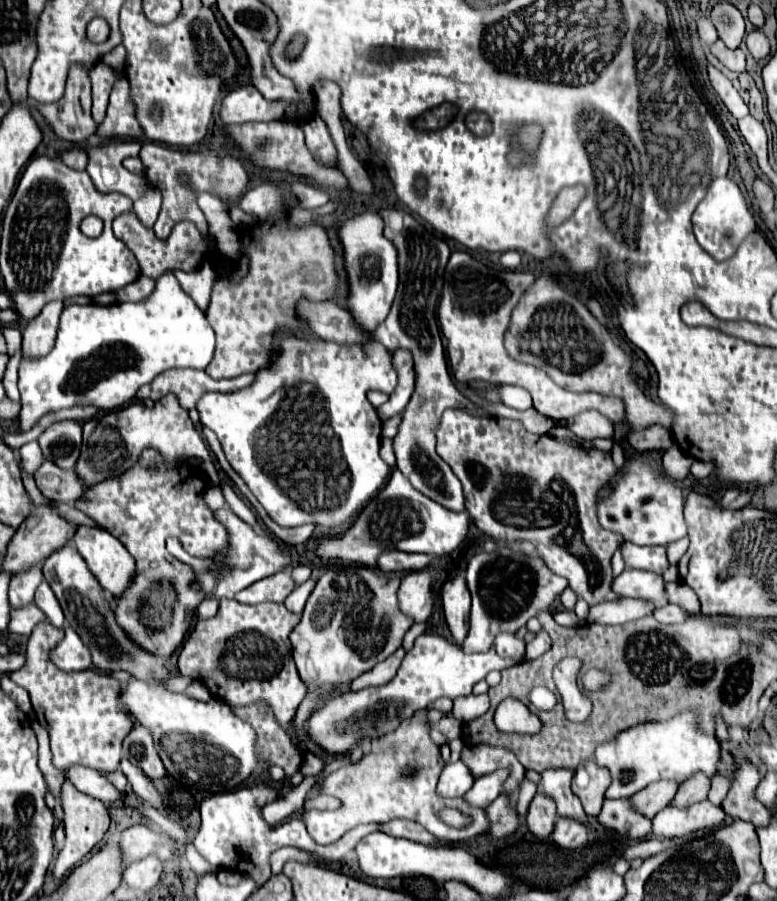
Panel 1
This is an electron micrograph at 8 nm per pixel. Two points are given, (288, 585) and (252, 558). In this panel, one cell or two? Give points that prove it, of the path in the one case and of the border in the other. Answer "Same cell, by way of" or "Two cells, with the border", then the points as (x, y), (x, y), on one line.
Two cells, with the border (235, 598), (242, 589), (249, 587), (252, 583), (257, 583), (262, 579), (270, 578), (272, 575), (286, 570)

